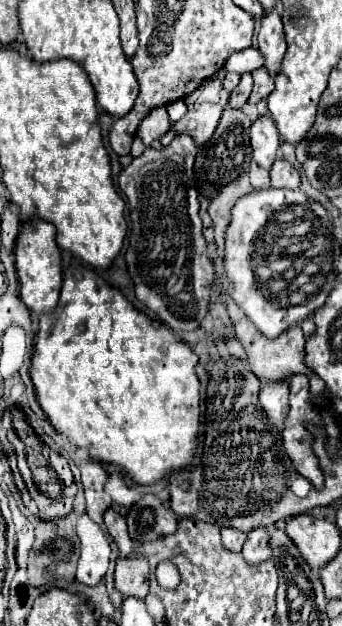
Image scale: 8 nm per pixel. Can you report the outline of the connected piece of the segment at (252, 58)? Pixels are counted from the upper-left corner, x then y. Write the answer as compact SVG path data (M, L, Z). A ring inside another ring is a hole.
M249 47L241 52L231 54L231 58L227 58L225 62L225 72L237 72L243 74L252 72L264 66L264 58L258 49Z

